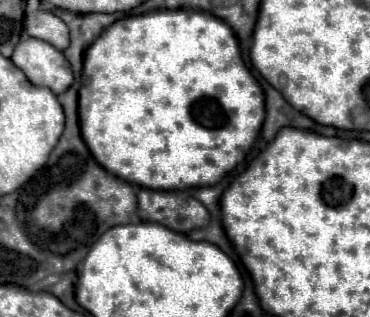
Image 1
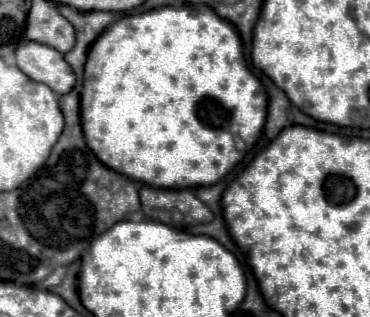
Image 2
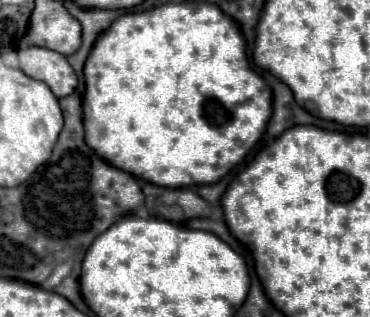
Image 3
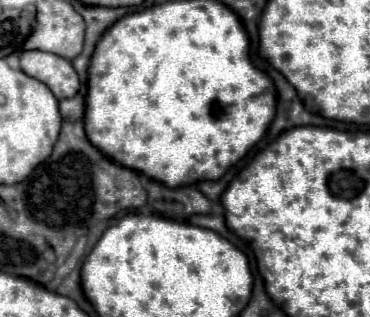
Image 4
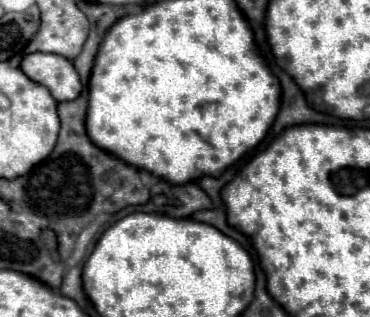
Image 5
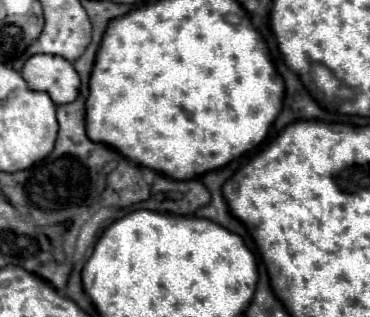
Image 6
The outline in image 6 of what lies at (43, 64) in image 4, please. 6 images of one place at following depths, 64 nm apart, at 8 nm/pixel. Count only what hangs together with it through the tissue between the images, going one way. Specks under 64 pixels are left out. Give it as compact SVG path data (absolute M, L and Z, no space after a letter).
M32 56L26 60L22 76L28 88L46 92L54 100L54 104L68 104L78 96L78 72L62 56Z

